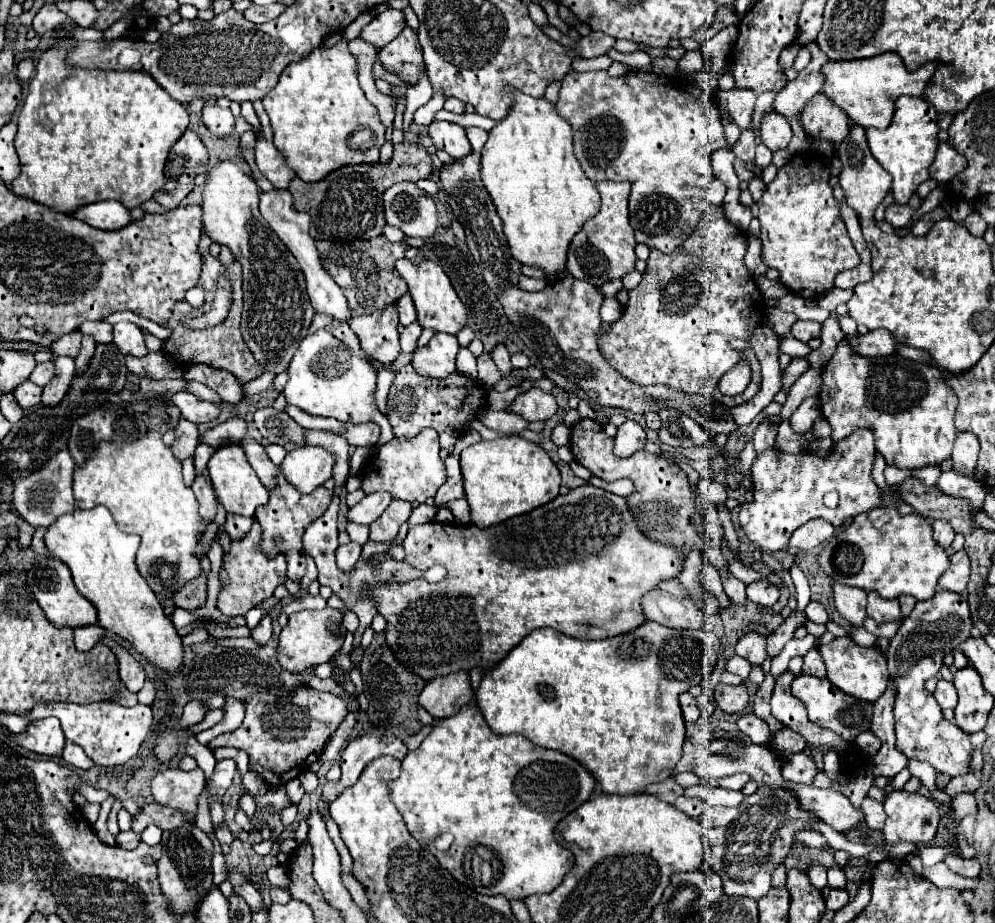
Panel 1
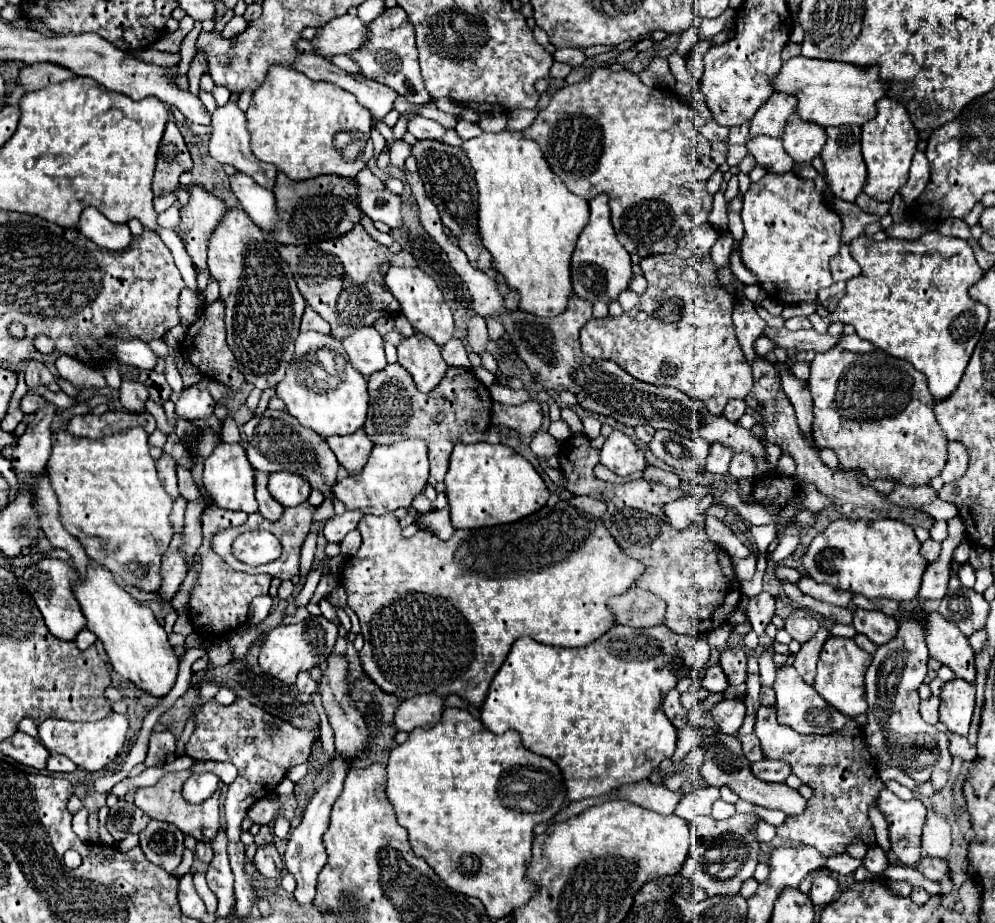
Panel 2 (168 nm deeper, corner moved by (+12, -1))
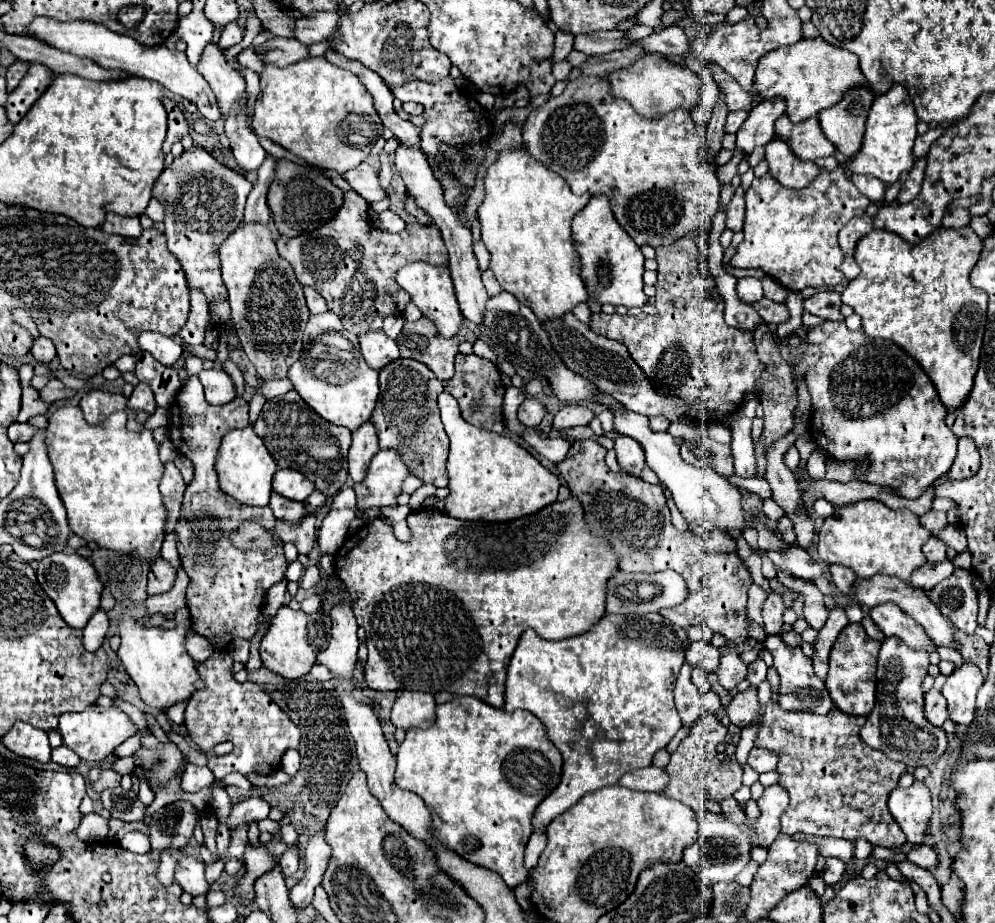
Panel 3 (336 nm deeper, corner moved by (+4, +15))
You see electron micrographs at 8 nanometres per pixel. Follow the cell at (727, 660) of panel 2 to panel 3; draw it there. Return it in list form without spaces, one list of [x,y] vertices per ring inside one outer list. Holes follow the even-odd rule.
[[[734,650],[722,652],[720,668],[716,670],[716,678],[718,678],[718,684],[728,692],[734,690],[736,684],[746,678],[746,664],[742,664],[738,652]]]

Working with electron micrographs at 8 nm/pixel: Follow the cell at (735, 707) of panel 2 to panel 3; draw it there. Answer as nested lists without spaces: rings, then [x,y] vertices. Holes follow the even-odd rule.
[[[750,686],[746,692],[734,694],[728,710],[730,722],[740,730],[754,726],[760,720],[760,702],[758,702],[758,688]]]

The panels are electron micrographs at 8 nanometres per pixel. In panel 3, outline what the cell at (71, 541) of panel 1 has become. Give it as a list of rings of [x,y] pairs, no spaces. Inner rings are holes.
[[[187,607],[179,609],[174,614],[177,625],[174,630],[162,630],[162,628],[146,628],[138,620],[130,618],[130,612],[124,614],[124,620],[120,620],[120,650],[118,656],[130,674],[132,682],[140,690],[140,698],[144,704],[168,710],[170,706],[178,702],[188,702],[192,694],[196,694],[204,684],[200,684],[200,676],[196,672],[194,660],[188,656],[184,648],[184,634],[190,628],[190,613]]]

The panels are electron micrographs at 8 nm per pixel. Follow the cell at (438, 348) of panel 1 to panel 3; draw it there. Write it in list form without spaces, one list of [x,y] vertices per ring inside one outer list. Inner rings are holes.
[[[420,318],[418,322],[406,322],[396,338],[402,358],[412,358],[426,364],[440,380],[454,376],[454,356],[458,354],[458,336],[442,338],[436,326]]]

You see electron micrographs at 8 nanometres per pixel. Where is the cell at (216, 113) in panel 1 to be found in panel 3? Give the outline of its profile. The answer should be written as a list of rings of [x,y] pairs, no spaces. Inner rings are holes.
[[[36,18],[30,24],[30,32],[38,40],[44,40],[46,44],[50,44],[50,46],[62,50],[62,52],[70,52],[70,54],[76,54],[80,58],[96,60],[96,64],[100,64],[102,68],[126,70],[132,76],[154,80],[154,82],[162,84],[166,90],[170,90],[172,94],[176,94],[180,98],[186,98],[192,104],[196,104],[198,112],[210,122],[218,122],[222,118],[212,88],[200,76],[200,72],[190,66],[190,62],[186,60],[186,54],[182,54],[178,50],[172,52],[164,44],[162,46],[154,46],[154,48],[146,48],[146,46],[138,44],[136,40],[132,40],[132,38],[128,38],[124,34],[116,34],[116,32],[108,30],[106,26],[88,22],[88,20],[62,24],[62,22],[56,22],[52,18]]]

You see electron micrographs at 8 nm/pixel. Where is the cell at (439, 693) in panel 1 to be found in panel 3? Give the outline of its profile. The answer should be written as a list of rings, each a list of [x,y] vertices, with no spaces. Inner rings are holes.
[[[400,692],[390,714],[396,728],[430,728],[436,722],[434,696],[426,692]]]

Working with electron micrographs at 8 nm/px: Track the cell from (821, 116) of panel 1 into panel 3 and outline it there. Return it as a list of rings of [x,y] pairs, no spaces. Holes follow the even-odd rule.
[[[780,116],[780,120],[774,124],[774,136],[782,138],[796,158],[804,162],[814,162],[816,158],[828,158],[836,154],[834,144],[824,136],[816,118],[794,124],[788,120],[788,116]]]

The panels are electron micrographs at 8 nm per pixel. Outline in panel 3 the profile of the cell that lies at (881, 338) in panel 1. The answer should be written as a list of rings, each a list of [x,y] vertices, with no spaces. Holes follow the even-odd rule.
[[[762,298],[762,300],[754,302],[752,308],[754,308],[754,310],[762,316],[762,320],[768,322],[768,324],[780,324],[780,322],[784,322],[784,320],[790,318],[788,308],[786,308],[784,304],[772,302],[772,300],[768,300],[768,298]]]

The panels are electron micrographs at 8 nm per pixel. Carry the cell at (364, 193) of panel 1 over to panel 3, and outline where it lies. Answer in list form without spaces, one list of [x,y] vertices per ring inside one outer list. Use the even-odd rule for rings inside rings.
[[[290,160],[276,162],[276,180],[268,190],[268,208],[274,214],[274,224],[284,236],[300,236],[324,226],[334,218],[338,208],[342,206],[342,190],[336,188],[326,176],[322,176],[316,168],[304,168]]]

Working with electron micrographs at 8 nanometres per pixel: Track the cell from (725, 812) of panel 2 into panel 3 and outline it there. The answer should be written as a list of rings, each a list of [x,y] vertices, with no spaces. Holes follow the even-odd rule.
[[[728,798],[728,800],[722,802],[722,812],[724,812],[724,816],[726,816],[730,822],[734,822],[734,824],[744,824],[744,822],[746,822],[744,812],[740,810],[740,806],[738,806],[738,802],[736,802],[734,798]]]

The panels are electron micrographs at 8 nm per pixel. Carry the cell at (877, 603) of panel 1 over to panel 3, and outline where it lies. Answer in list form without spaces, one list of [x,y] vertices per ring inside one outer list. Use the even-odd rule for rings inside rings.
[[[880,604],[872,608],[870,616],[888,638],[898,636],[912,650],[922,650],[922,652],[936,650],[936,644],[928,640],[928,634],[924,632],[924,628],[920,628],[920,624],[916,624],[910,616],[904,616],[904,612],[896,608],[896,604]]]

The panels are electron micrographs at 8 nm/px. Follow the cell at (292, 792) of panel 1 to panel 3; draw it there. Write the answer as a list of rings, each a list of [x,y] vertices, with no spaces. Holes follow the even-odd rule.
[[[248,798],[242,800],[240,804],[236,804],[228,816],[228,828],[230,832],[236,832],[240,826],[248,824],[248,822],[258,822],[268,818],[270,806],[262,800],[262,798]]]

